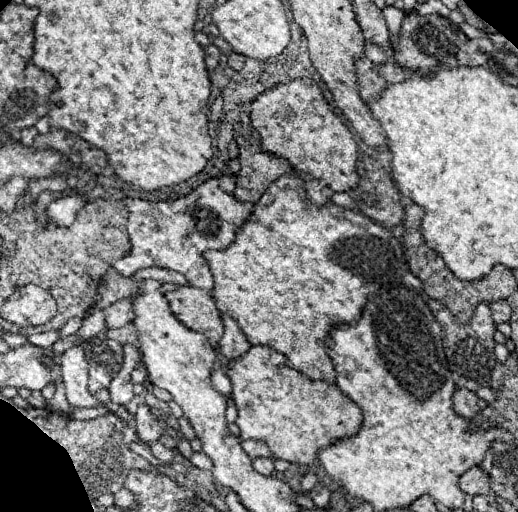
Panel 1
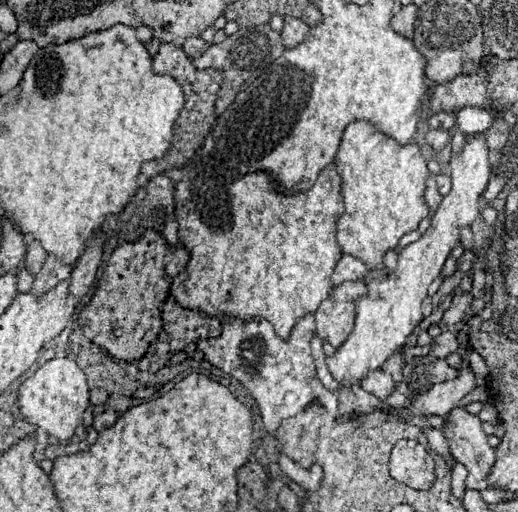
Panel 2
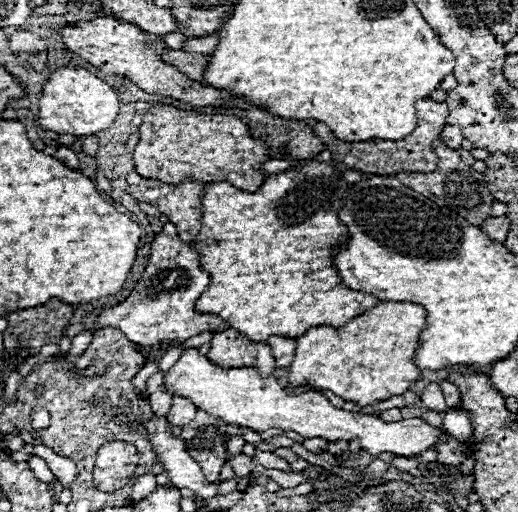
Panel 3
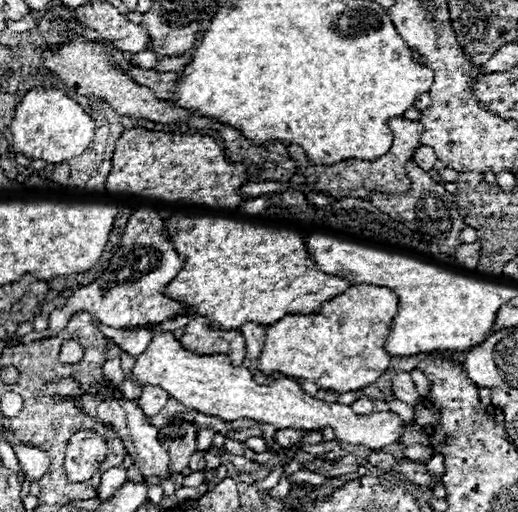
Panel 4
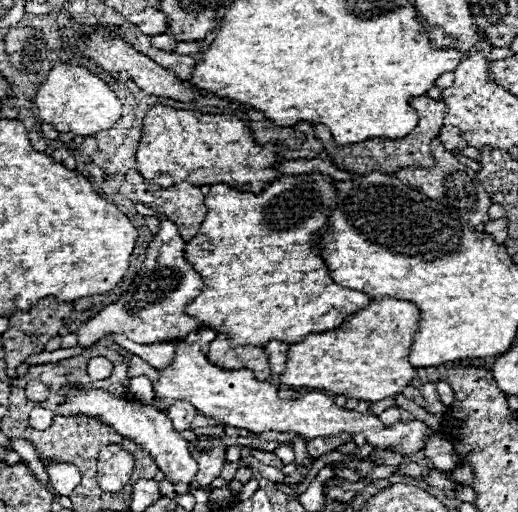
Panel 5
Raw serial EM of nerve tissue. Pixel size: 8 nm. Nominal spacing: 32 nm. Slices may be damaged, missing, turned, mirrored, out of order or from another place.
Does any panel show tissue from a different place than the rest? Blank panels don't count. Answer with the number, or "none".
none

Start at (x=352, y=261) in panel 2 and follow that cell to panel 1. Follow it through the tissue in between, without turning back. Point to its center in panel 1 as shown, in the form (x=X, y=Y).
(x=234, y=344)

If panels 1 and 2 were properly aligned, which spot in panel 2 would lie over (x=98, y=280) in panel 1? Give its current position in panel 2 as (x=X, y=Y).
(x=354, y=417)

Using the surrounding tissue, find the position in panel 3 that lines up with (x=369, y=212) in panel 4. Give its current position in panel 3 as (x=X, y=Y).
(x=397, y=188)

